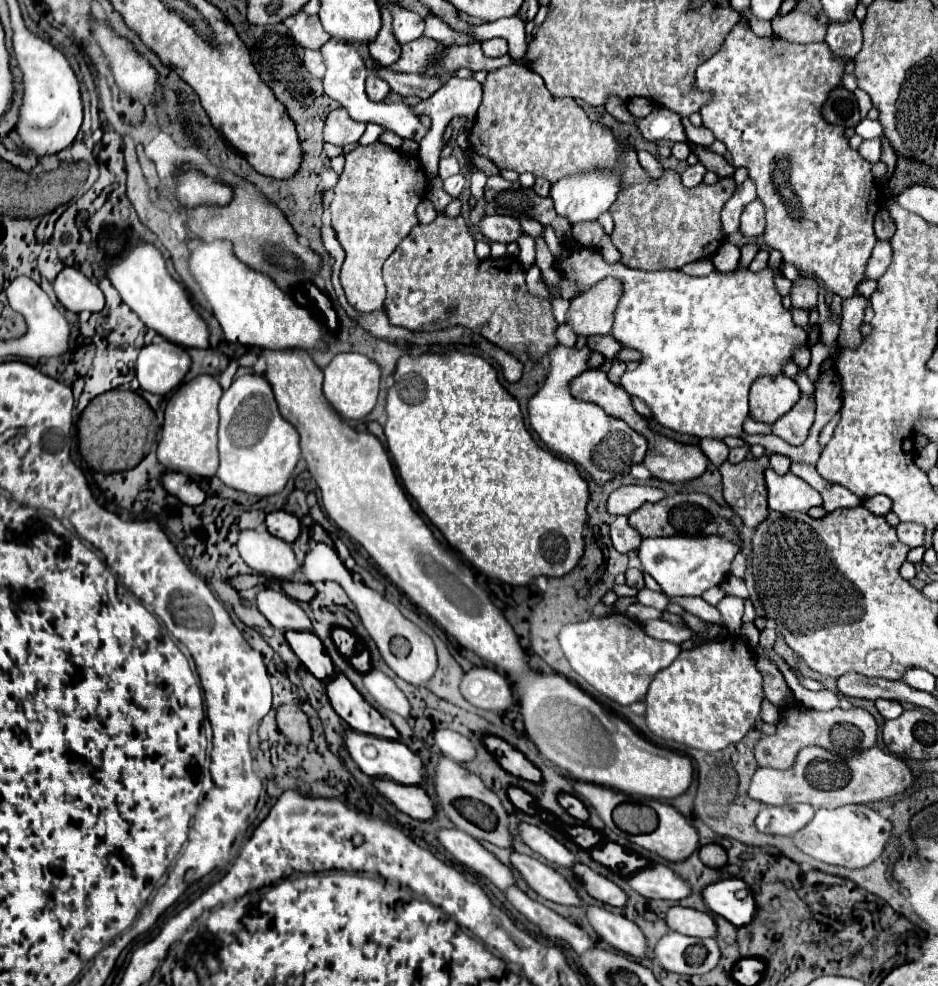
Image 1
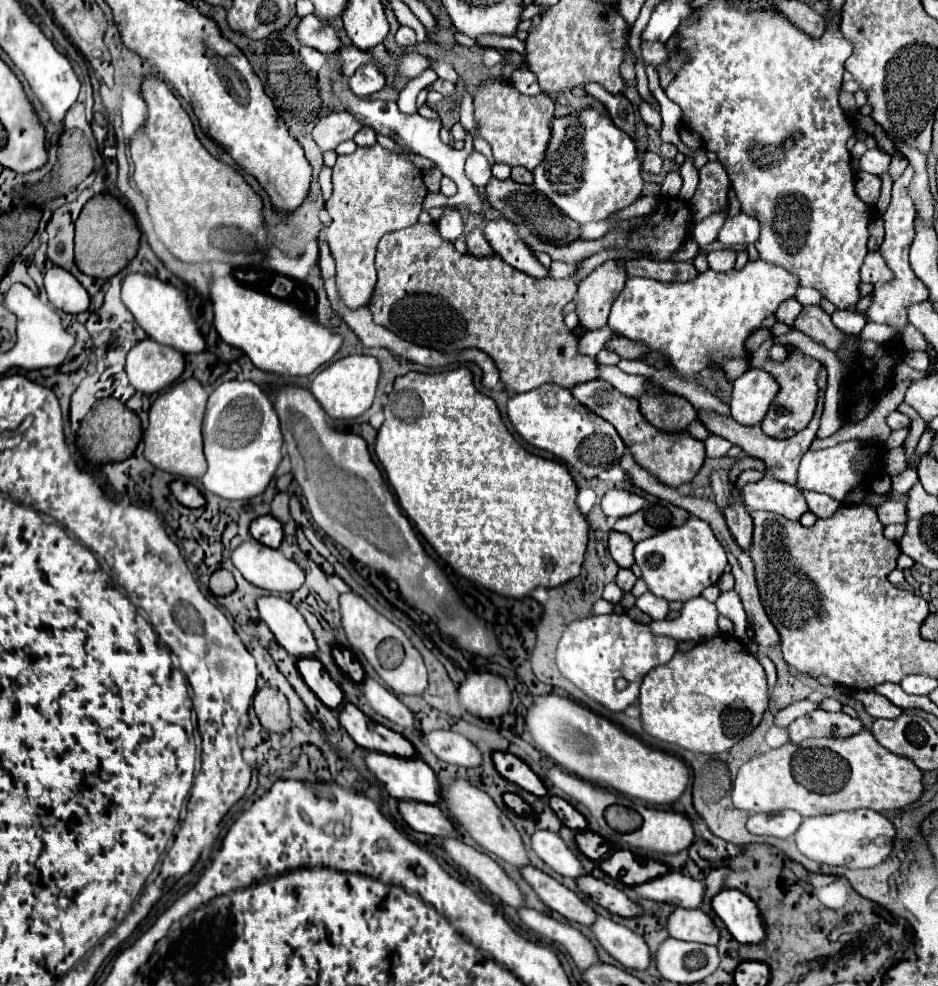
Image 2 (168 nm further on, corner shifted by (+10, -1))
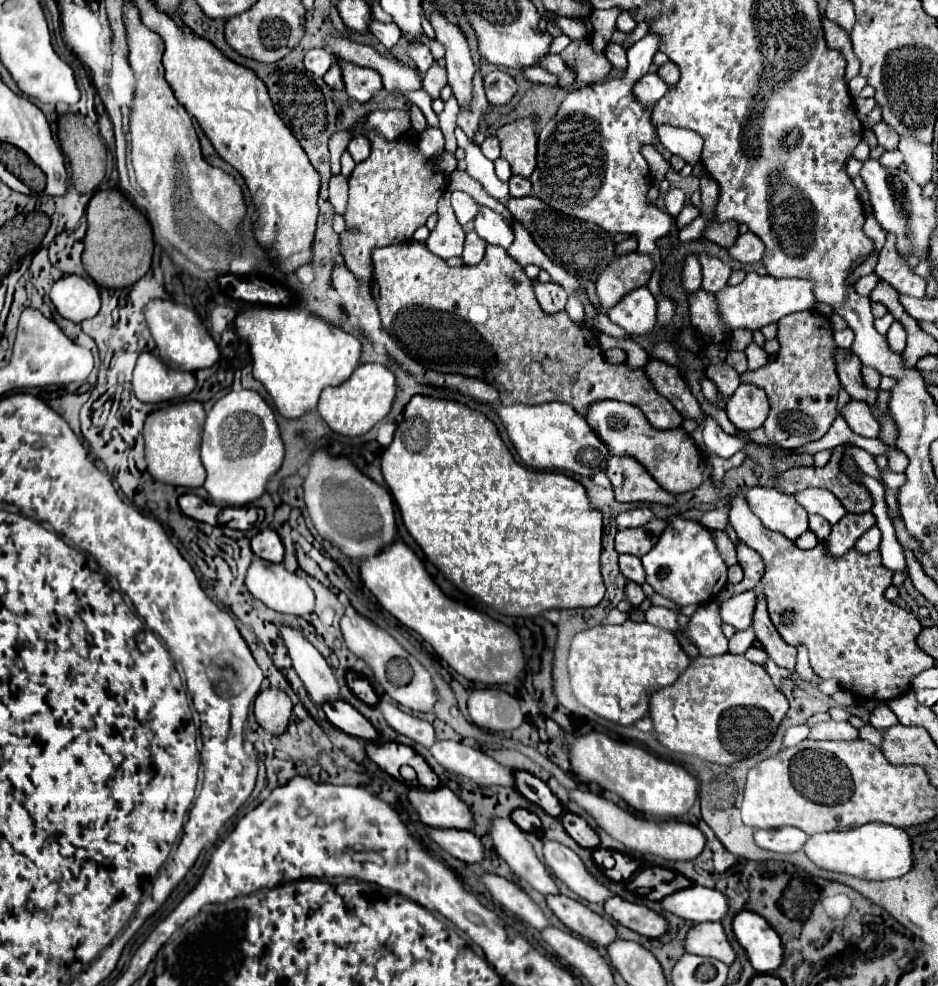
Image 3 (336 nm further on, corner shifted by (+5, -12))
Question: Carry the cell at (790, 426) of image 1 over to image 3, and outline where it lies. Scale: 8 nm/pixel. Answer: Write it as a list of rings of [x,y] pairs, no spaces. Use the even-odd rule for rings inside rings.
[[[814,310],[794,312],[778,322],[780,352],[774,360],[758,370],[746,370],[740,378],[760,386],[770,400],[770,414],[764,422],[768,442],[780,448],[800,448],[808,442],[820,440],[836,418],[836,400],[840,380],[836,374],[836,362],[832,350],[836,348],[832,338],[830,318]]]

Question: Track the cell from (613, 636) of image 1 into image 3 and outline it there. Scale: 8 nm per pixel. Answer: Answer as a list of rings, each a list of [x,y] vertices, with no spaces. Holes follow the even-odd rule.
[[[626,620],[620,626],[594,626],[584,632],[578,632],[572,640],[570,654],[568,654],[568,674],[570,684],[576,700],[590,708],[594,714],[598,714],[604,720],[610,720],[620,726],[632,726],[636,720],[648,714],[648,698],[654,690],[660,690],[664,686],[670,686],[676,682],[678,674],[690,664],[690,658],[682,650],[678,638],[668,632],[660,630],[656,626],[650,626],[648,622],[632,622]]]

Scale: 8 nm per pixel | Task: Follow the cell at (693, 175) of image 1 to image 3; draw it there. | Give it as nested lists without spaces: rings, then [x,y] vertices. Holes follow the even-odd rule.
[[[672,188],[672,190],[666,194],[666,210],[668,210],[668,214],[678,216],[680,210],[682,210],[682,206],[684,206],[684,202],[686,202],[684,192],[682,192],[680,188]]]

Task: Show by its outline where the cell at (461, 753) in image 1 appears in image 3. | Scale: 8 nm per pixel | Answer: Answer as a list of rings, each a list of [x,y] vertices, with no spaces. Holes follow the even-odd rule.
[[[440,740],[430,748],[432,756],[444,766],[448,772],[466,776],[482,786],[514,784],[514,772],[510,768],[500,766],[494,758],[486,756],[482,750],[474,750],[466,744],[454,740]]]

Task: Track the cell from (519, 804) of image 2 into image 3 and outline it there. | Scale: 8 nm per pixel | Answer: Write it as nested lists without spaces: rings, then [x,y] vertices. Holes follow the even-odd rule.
[[[518,808],[512,812],[512,820],[524,830],[524,832],[534,832],[540,828],[540,818],[524,808]]]

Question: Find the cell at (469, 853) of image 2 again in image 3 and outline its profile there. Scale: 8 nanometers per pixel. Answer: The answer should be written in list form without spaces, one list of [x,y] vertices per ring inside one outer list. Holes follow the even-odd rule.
[[[484,872],[482,874],[482,884],[488,888],[488,892],[492,894],[492,898],[496,902],[506,906],[510,912],[514,912],[526,924],[530,924],[538,930],[548,926],[548,920],[542,914],[542,910],[538,908],[538,904],[534,904],[532,898],[522,888],[518,888],[514,882],[508,882],[502,876]]]

